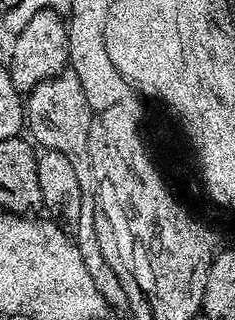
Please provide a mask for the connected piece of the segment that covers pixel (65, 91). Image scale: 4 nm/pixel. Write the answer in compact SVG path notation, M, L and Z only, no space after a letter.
M64 70L60 76L46 80L32 90L25 100L25 120L29 125L29 132L31 128L30 139L40 149L57 150L65 154L69 162L73 162L79 181L85 186L96 183L95 172L91 168L89 158L89 132L92 119L93 110L89 106L89 98L85 98L85 90L81 90L81 82L70 70Z

